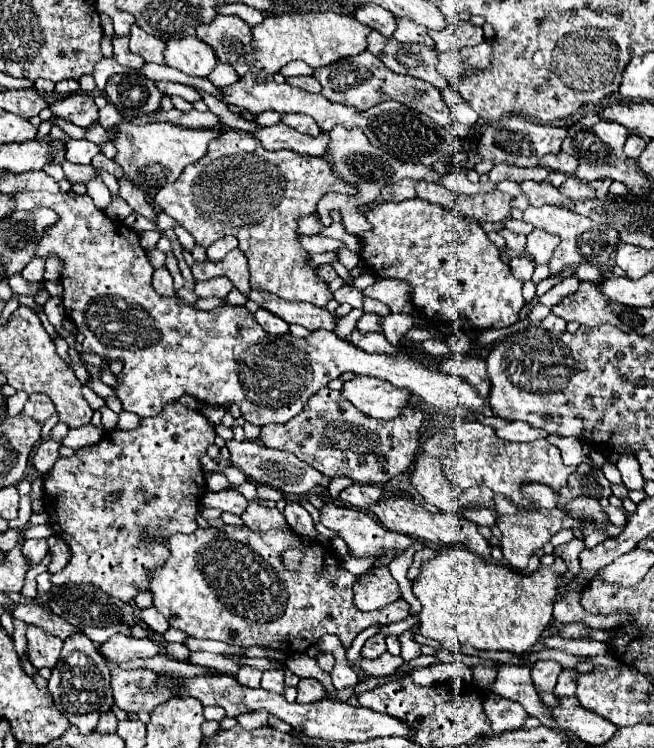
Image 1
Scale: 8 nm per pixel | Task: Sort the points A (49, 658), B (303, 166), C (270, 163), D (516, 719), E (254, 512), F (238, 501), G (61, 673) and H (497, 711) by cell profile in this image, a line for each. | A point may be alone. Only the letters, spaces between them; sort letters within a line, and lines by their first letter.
A
B C
D H
E
F
G

